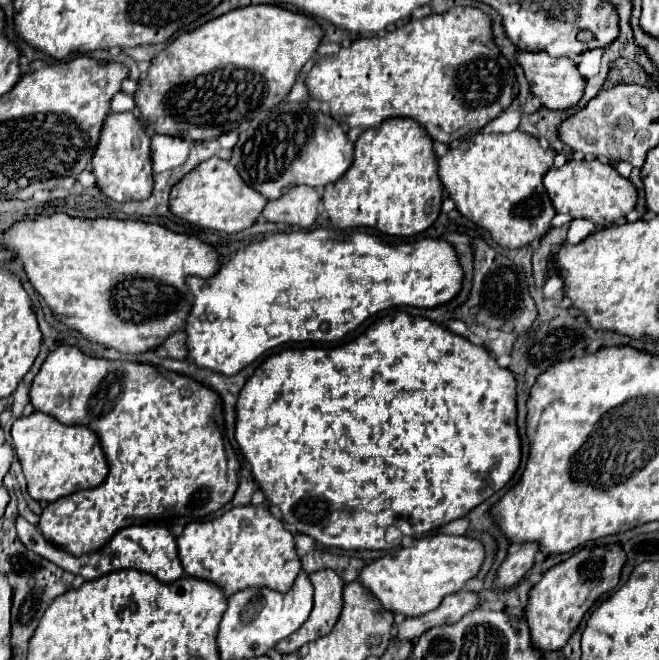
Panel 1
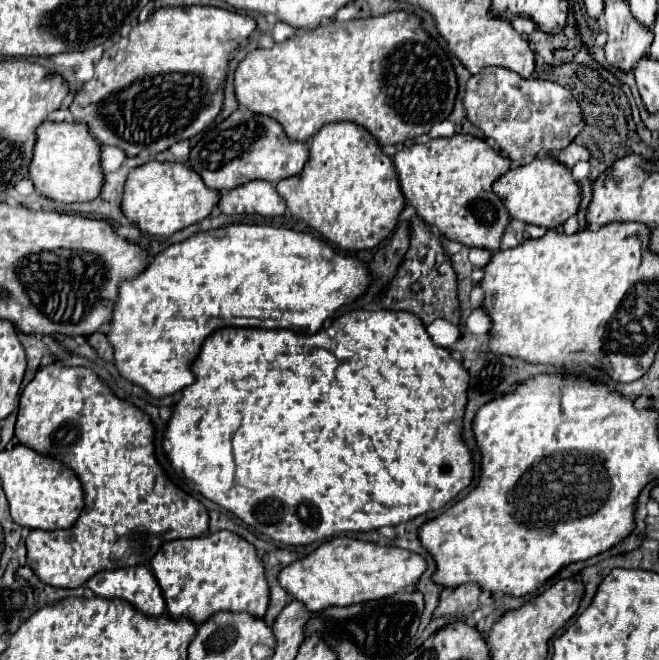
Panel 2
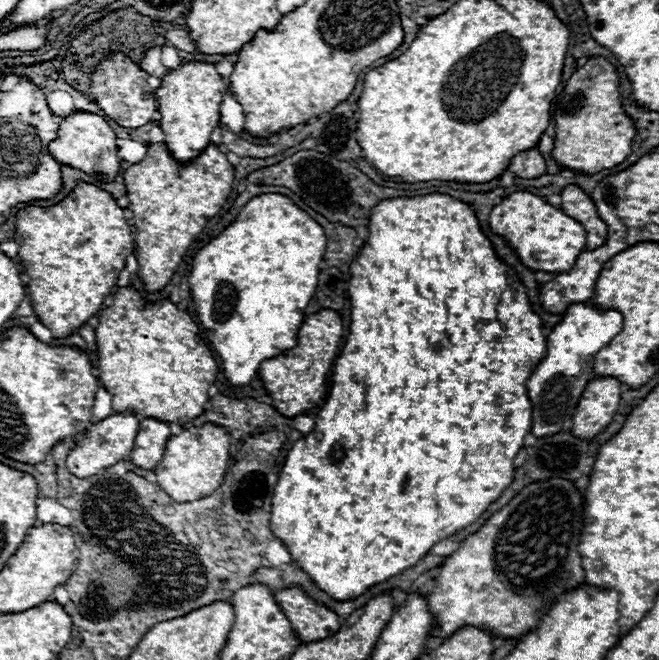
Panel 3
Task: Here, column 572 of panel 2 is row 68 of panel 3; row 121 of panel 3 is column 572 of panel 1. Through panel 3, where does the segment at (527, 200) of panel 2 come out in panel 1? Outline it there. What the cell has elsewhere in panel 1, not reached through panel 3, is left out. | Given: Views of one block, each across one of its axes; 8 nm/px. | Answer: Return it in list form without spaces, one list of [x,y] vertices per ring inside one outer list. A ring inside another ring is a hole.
[[[568,160],[562,168],[550,168],[544,176],[544,188],[556,212],[570,214],[572,218],[586,218],[594,222],[596,228],[610,226],[636,204],[636,188],[610,164],[598,160]]]

